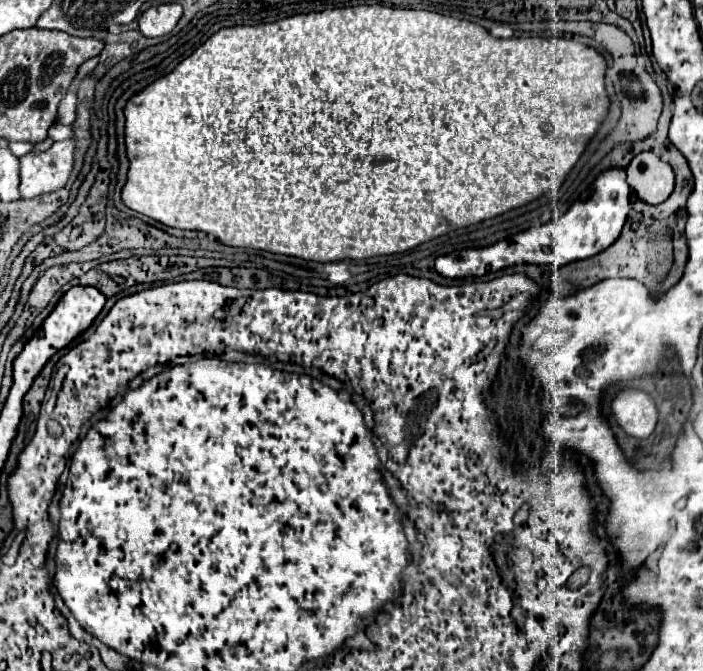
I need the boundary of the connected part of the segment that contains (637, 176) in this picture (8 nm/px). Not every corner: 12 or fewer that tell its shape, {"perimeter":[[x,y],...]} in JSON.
{"perimeter":[[641,152],[627,166],[627,184],[655,206],[671,196],[669,162]]}

